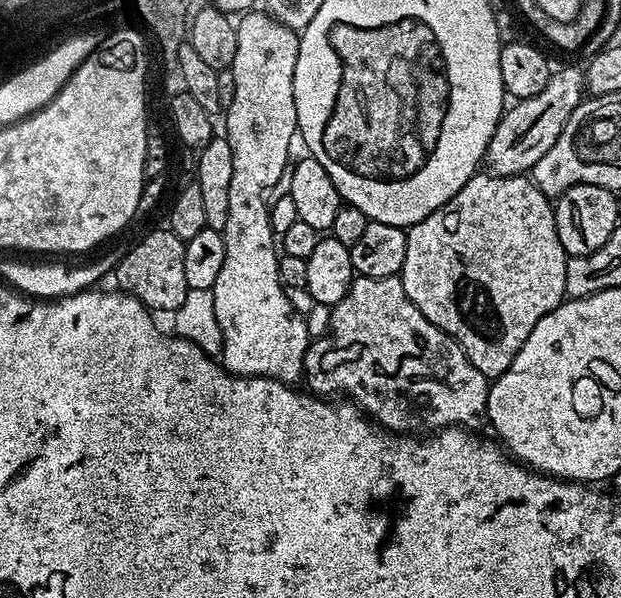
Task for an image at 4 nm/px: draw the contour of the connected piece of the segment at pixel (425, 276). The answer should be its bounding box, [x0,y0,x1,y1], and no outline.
[400,172,567,380]

